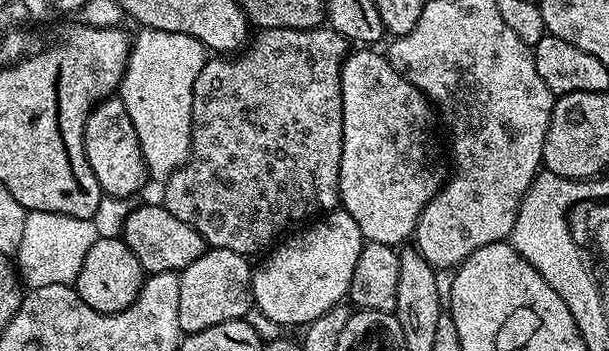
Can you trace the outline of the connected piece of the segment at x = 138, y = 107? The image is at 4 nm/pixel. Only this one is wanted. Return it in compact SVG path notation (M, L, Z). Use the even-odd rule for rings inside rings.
M146 28L134 35L131 54L127 58L127 67L123 80L119 83L117 96L125 104L129 112L129 120L133 120L133 128L137 128L137 140L141 142L141 152L147 165L147 173L152 179L165 180L177 168L187 163L191 154L191 121L193 120L193 86L197 84L197 76L201 76L201 68L207 63L209 51L193 36L185 36L181 32L161 32Z

